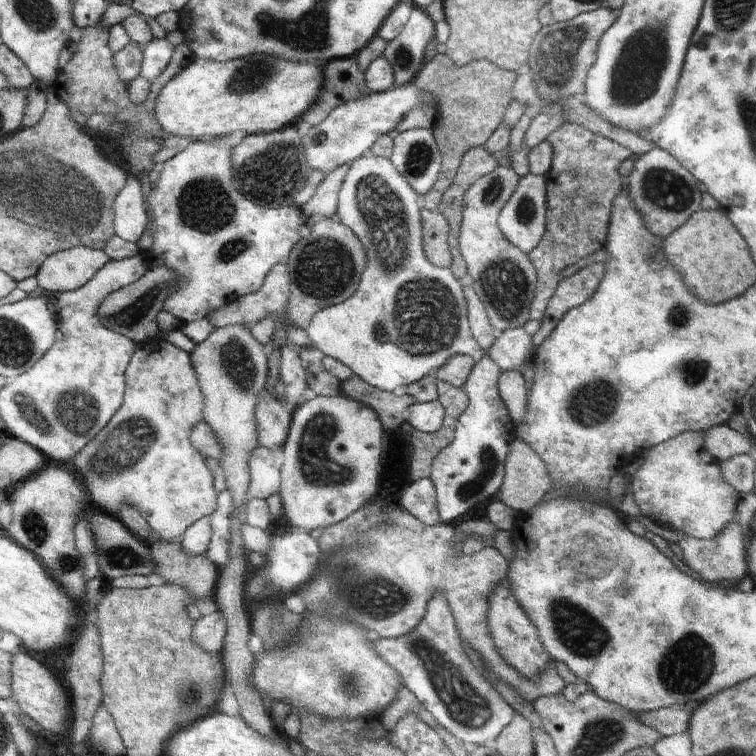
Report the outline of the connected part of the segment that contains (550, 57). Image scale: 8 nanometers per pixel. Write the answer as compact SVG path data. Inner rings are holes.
M608 6L597 8L592 12L582 13L566 22L554 22L544 26L536 40L530 46L528 64L540 84L538 92L542 98L560 98L560 96L582 96L588 70L596 62L596 50L602 34L614 24L617 12Z

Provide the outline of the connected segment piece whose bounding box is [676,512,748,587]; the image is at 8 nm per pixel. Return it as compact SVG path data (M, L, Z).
M738 512L734 520L712 540L700 540L685 535L676 544L682 549L684 564L698 573L704 582L713 584L720 580L732 580L735 587L747 586L748 564L746 564L745 539L738 522Z

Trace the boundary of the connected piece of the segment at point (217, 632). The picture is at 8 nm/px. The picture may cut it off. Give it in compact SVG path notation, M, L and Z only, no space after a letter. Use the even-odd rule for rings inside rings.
M220 611L201 616L194 624L192 640L202 650L220 656L223 652L224 638L227 633L226 620L222 618Z

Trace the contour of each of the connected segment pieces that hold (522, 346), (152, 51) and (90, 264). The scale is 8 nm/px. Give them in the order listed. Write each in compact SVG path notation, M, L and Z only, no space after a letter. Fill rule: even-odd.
M522 327L504 330L487 352L486 356L490 356L490 360L494 360L502 371L521 371L532 352L532 337Z
M154 39L143 48L142 66L139 76L148 82L156 80L173 57L174 46L164 39Z
M80 245L50 255L35 278L46 293L74 291L110 260L103 250Z

